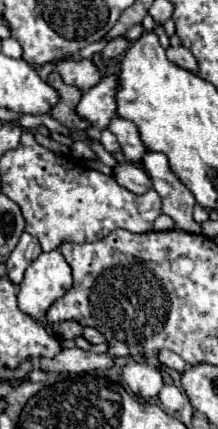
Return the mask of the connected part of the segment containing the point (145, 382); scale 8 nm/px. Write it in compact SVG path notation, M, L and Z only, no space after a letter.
M127 363L121 375L123 375L123 381L129 385L129 389L145 401L155 399L163 387L163 379L159 371L147 363Z

